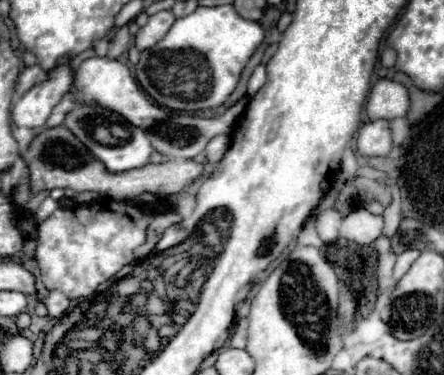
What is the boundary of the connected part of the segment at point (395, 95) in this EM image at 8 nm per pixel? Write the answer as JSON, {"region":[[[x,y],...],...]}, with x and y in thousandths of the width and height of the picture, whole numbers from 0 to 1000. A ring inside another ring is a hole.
{"region":[[[854,211],[827,259],[831,317],[890,317],[912,312],[921,291],[921,253],[903,221]]]}

